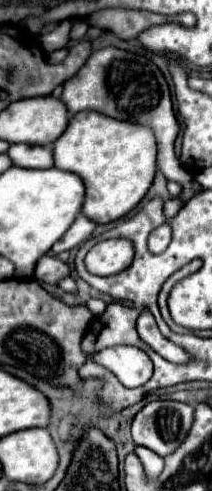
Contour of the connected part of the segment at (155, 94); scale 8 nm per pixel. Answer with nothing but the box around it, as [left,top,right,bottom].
[60,48,194,200]

